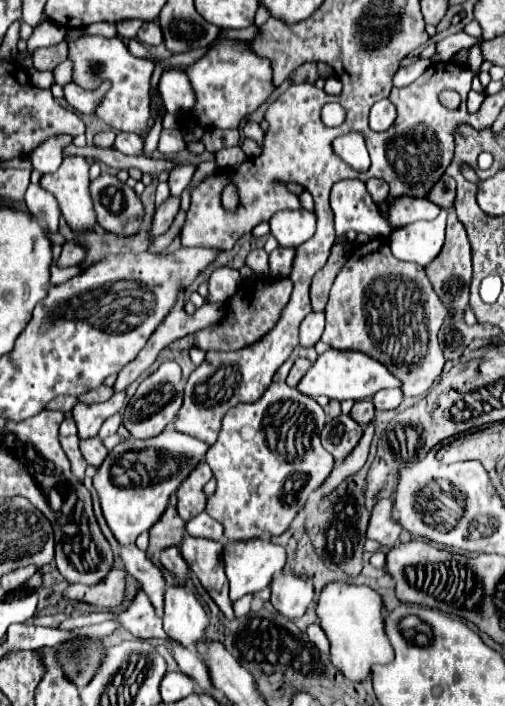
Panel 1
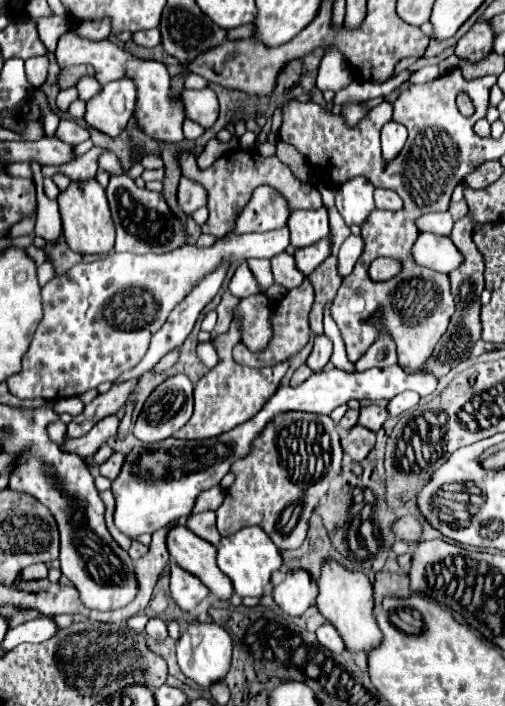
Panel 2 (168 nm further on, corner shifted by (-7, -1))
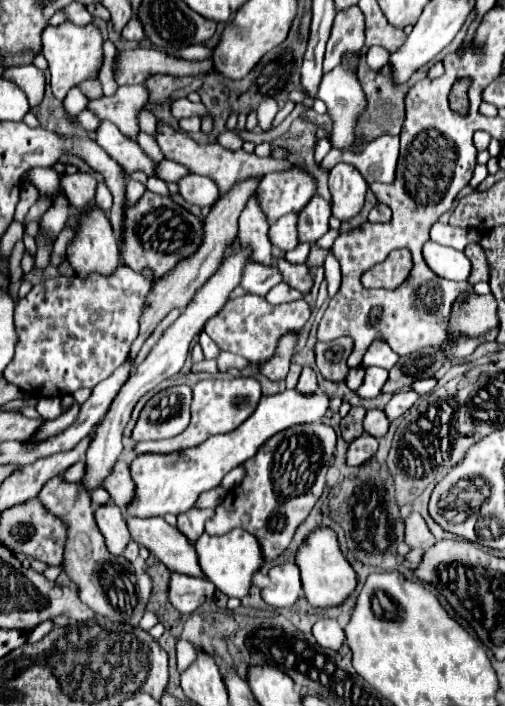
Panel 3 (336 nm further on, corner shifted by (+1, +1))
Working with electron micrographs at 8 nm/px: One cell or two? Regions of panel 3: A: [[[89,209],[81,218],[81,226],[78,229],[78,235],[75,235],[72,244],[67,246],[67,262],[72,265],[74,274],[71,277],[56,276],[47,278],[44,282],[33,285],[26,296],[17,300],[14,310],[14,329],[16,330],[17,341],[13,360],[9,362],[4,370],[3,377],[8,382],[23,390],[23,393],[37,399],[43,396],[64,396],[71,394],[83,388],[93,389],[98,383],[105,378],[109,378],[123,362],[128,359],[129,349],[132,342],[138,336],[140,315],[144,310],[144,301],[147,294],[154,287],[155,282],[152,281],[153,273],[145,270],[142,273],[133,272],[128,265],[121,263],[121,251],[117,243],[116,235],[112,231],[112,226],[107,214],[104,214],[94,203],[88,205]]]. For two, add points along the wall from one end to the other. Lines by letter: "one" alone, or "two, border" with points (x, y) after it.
A: two, border (121, 263), (109, 275), (90, 274), (86, 278), (80, 278), (73, 274)

